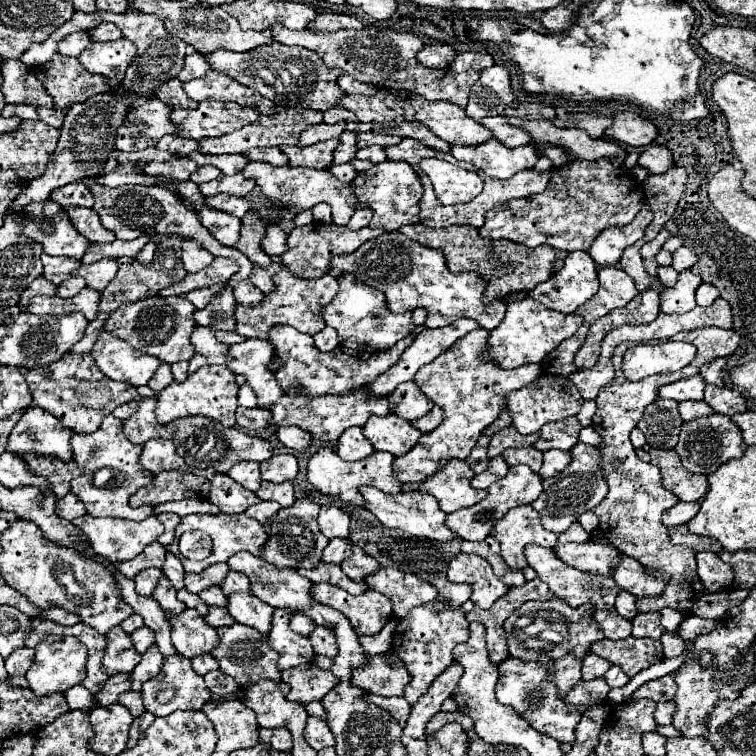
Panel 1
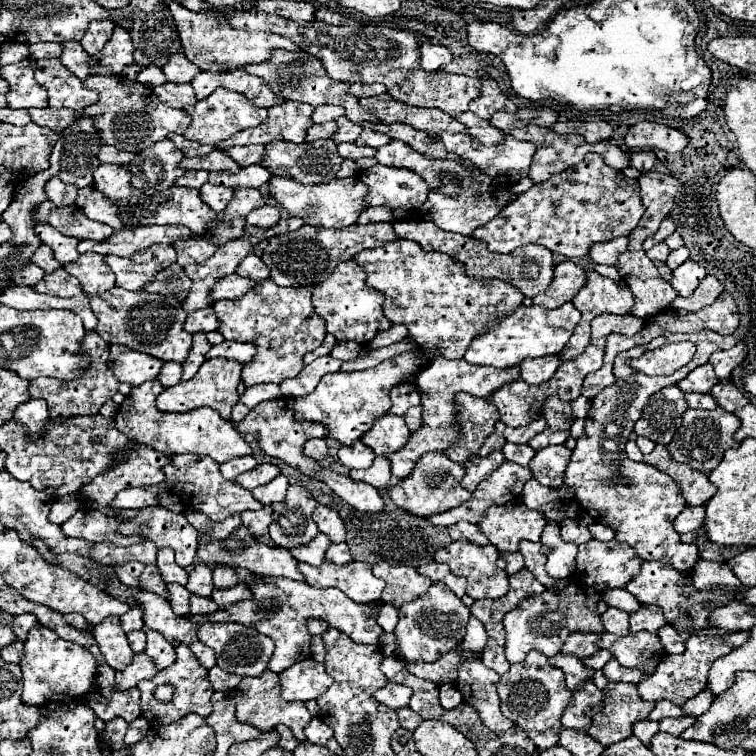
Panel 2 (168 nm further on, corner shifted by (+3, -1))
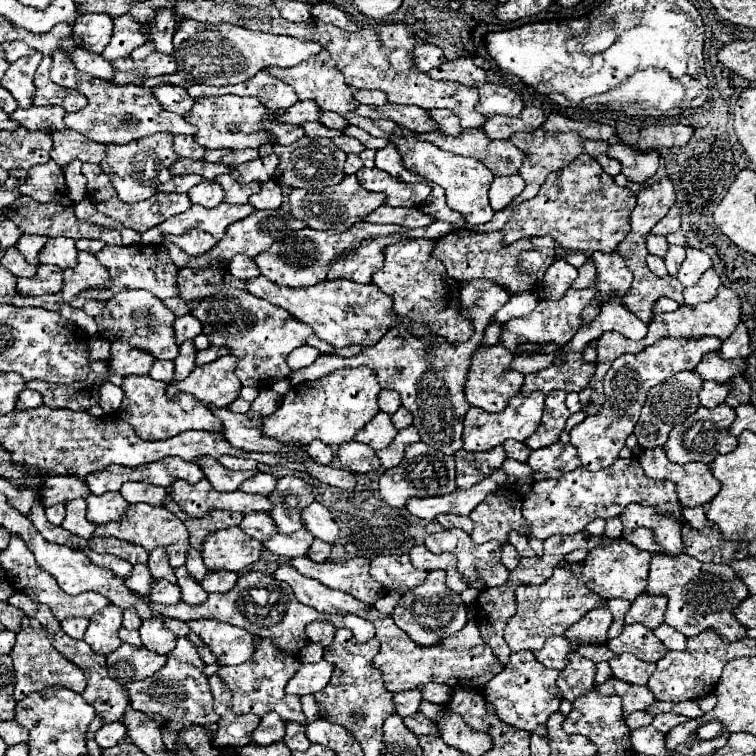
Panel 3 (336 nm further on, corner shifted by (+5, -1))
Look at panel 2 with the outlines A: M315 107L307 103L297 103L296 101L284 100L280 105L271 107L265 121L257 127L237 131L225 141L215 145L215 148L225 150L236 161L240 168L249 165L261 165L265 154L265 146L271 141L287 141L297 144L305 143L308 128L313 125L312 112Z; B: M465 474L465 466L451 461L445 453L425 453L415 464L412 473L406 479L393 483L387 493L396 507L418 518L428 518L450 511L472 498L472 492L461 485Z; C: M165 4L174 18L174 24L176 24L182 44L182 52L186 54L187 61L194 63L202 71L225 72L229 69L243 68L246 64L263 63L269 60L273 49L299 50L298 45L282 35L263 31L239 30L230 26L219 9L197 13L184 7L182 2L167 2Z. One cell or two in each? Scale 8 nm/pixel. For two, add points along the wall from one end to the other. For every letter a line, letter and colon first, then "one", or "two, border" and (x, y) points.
A: two, border (264, 146), (260, 143), (254, 143), (234, 145), (224, 149)
B: one
C: one

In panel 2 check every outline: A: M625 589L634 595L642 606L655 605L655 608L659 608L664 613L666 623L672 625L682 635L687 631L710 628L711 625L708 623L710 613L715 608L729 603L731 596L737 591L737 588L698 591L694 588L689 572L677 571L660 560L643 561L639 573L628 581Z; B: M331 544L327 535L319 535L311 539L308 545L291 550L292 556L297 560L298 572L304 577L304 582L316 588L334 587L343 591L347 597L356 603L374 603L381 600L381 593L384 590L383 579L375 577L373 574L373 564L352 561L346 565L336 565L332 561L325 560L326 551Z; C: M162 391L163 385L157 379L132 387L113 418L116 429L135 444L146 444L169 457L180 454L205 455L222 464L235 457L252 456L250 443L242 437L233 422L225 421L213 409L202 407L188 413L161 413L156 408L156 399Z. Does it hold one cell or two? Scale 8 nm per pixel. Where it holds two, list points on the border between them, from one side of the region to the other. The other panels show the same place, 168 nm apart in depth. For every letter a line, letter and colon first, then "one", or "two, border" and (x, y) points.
A: one
B: two, border (324, 559), (317, 566), (302, 561), (297, 562)
C: one

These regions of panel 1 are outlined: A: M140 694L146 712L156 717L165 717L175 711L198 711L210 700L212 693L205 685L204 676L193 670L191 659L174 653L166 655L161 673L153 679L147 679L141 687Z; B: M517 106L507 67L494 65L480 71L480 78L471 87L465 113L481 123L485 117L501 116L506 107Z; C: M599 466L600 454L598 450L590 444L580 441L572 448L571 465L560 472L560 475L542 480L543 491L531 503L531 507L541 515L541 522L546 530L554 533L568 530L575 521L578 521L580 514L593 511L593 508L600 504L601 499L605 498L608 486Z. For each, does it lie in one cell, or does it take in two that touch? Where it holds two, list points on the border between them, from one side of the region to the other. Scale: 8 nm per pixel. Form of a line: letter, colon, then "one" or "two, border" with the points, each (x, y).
A: one
B: one
C: one

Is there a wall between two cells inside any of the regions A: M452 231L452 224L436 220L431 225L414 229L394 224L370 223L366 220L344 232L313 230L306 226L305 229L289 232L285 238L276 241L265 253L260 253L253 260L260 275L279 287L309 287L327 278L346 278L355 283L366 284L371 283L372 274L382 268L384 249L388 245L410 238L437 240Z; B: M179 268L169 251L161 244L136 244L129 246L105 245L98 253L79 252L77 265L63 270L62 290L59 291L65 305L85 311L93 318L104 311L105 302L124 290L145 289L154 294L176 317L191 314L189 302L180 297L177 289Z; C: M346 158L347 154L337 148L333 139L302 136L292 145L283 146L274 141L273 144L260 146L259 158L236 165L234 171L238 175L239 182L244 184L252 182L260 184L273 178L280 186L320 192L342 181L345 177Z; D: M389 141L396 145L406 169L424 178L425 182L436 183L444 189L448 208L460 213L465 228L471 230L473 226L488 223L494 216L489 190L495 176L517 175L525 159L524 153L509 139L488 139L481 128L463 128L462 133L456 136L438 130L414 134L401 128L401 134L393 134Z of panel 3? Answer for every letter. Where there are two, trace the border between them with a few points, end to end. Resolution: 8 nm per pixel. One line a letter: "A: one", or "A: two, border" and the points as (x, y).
A: two, border (410, 237), (400, 232), (392, 232), (362, 239), (330, 262), (326, 271), (327, 277)
B: two, border (95, 254), (108, 279), (104, 285), (90, 287), (82, 294), (104, 302)
C: two, border (259, 156), (269, 152), (276, 155), (278, 162), (273, 177)
D: two, border (416, 134), (417, 138), (428, 140), (444, 150), (476, 158), (494, 176)

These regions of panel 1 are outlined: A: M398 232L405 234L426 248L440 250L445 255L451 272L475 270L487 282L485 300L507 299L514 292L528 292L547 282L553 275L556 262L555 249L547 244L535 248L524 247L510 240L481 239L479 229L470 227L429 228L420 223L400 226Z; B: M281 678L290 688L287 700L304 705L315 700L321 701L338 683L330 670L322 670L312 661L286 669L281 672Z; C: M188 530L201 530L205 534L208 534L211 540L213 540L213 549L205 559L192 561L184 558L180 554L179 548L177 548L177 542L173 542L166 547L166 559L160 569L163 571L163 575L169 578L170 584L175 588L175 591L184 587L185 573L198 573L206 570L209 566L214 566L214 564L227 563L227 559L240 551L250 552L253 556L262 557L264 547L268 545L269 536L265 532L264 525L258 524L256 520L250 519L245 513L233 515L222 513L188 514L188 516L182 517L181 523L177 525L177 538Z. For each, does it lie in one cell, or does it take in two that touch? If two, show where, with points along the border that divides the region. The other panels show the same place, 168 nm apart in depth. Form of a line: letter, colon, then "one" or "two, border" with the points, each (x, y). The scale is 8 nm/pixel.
A: one
B: one
C: two, border (166, 551), (171, 551), (180, 559), (185, 572)

